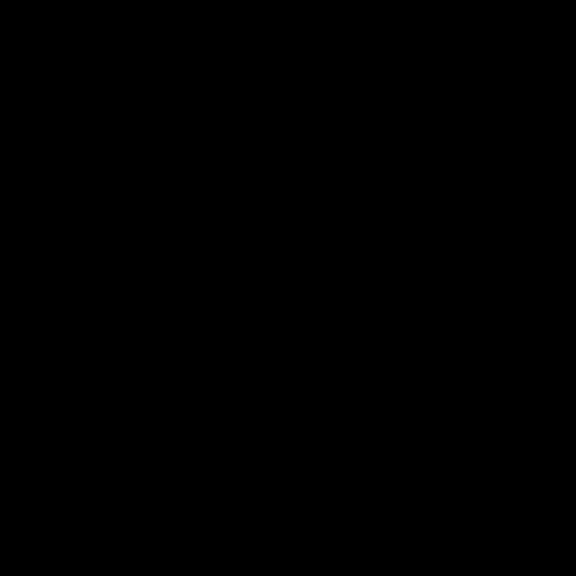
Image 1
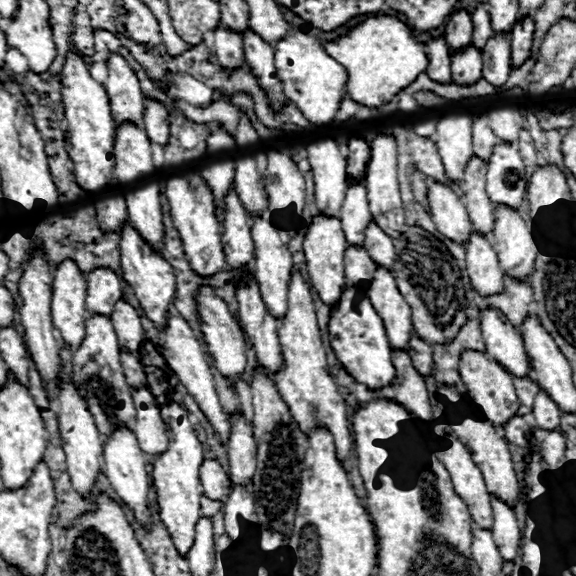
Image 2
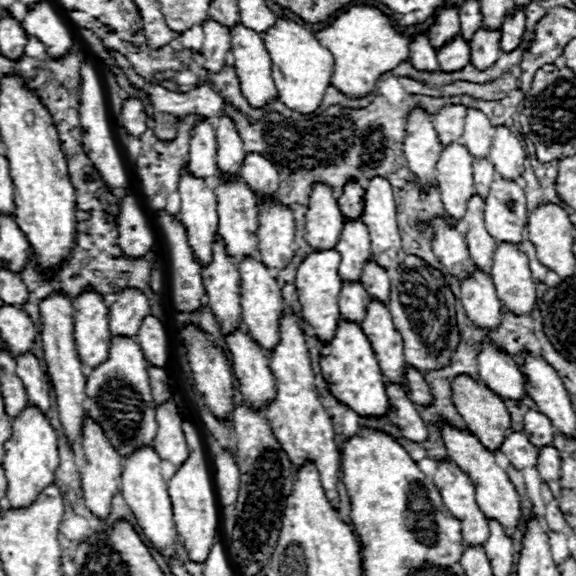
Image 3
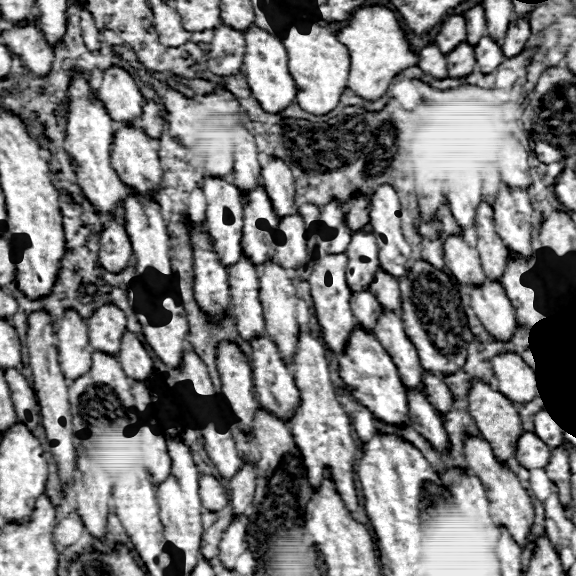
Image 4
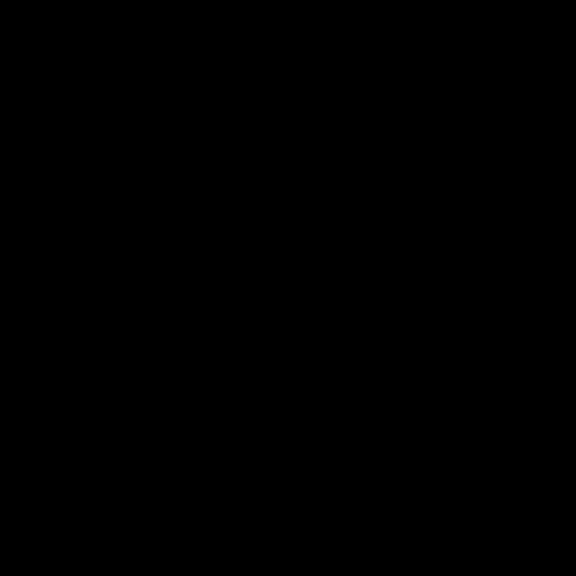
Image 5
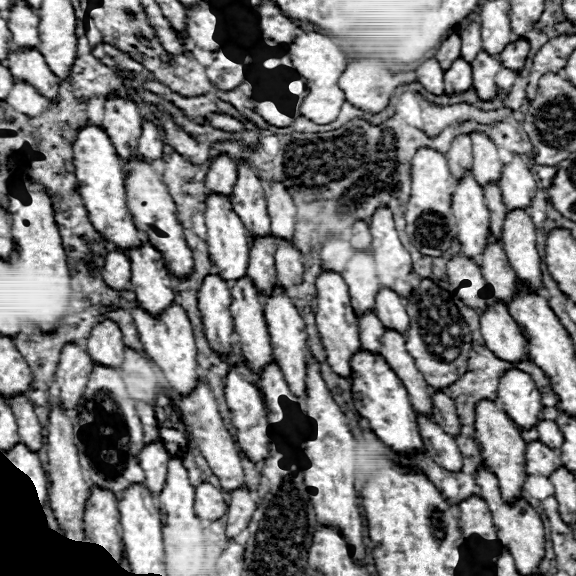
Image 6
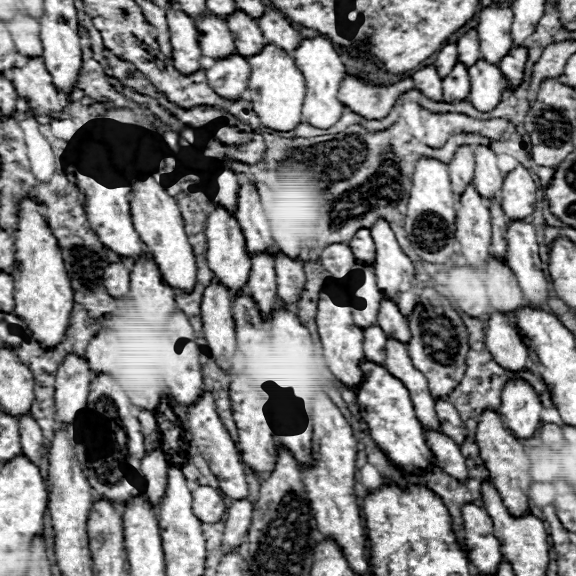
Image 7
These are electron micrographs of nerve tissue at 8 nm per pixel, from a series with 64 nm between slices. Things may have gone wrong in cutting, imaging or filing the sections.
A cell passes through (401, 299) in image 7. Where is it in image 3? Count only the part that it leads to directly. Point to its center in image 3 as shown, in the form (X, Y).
(379, 214)

